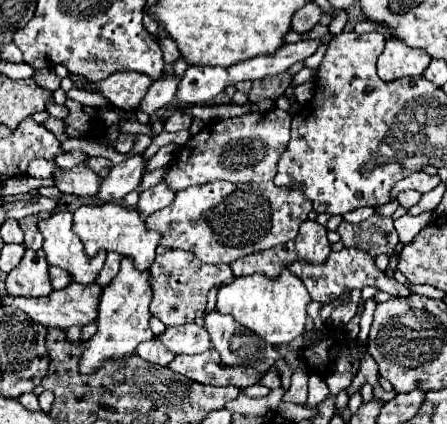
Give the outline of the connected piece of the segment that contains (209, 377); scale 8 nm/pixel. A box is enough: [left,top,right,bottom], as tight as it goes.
[170,350,264,388]

